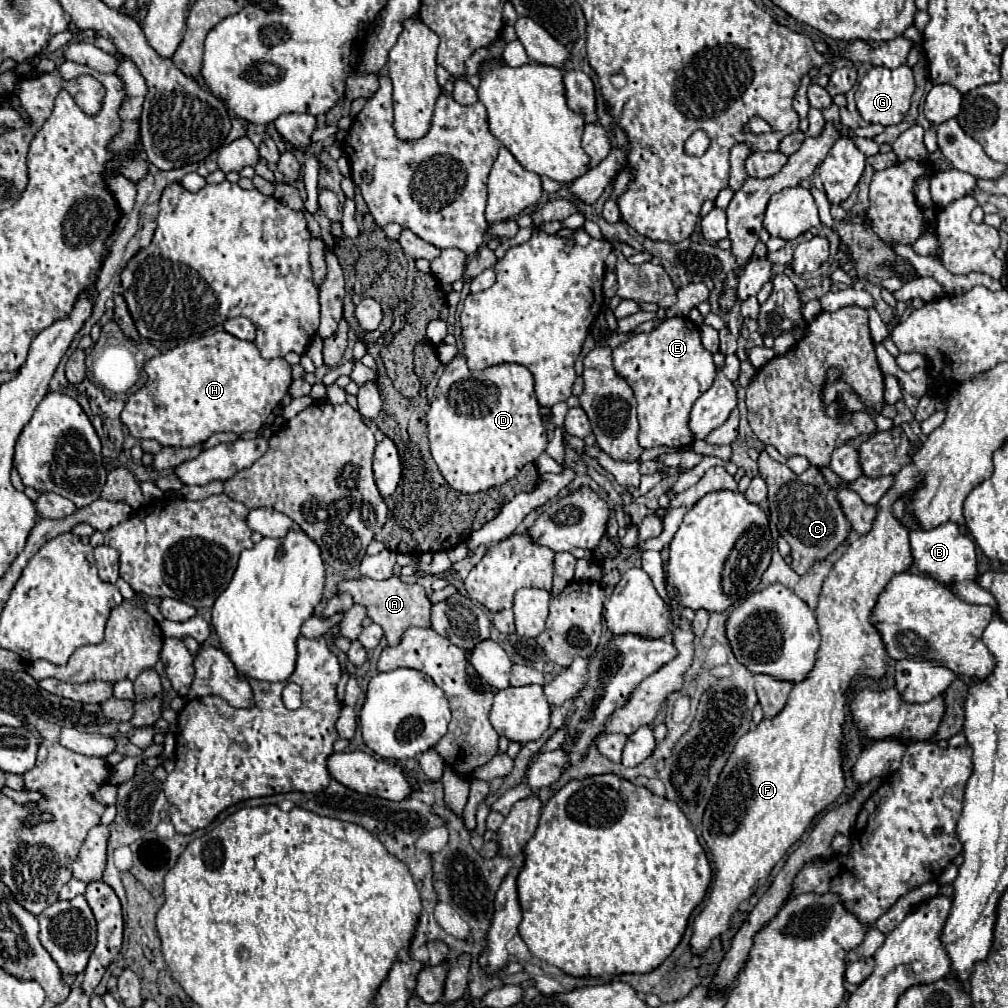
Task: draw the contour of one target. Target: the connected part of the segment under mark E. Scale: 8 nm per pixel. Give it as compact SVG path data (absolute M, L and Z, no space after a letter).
M672 317L650 333L632 333L626 343L612 351L612 361L616 373L626 379L638 401L640 447L678 449L692 445L694 433L688 427L690 407L698 395L710 389L710 383L714 383L716 377L712 353L704 349L698 325L688 317Z

